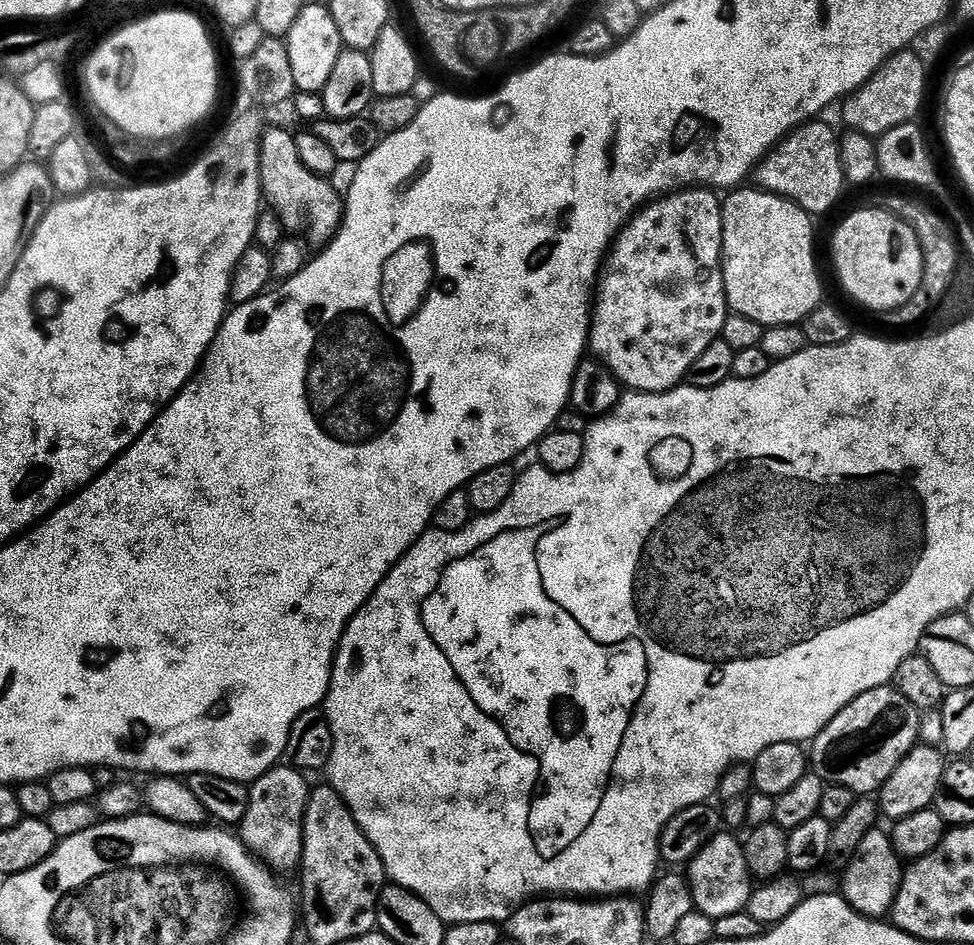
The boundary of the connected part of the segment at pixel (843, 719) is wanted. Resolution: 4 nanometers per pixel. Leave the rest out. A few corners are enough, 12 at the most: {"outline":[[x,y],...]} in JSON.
{"outline":[[895,687],[846,705],[810,744],[825,785],[868,798],[917,747]]}

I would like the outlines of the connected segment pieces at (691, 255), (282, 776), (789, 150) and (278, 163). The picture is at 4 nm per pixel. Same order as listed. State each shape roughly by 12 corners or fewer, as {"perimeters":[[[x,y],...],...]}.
{"perimeters":[[[722,204],[656,208],[664,236],[613,243],[591,355],[632,392],[668,392],[730,315]],[[298,768],[251,781],[238,835],[280,874],[300,867],[304,805]],[[820,118],[754,170],[763,191],[816,218],[846,189],[841,137]],[[295,135],[260,141],[260,190],[285,233],[323,249],[344,220]]]}

